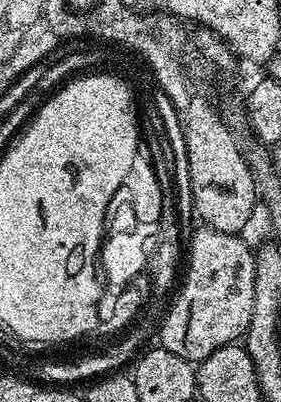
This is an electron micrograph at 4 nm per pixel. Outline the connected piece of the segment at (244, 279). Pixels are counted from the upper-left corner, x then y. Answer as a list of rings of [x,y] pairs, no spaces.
[[[201,228],[201,231],[187,242],[187,262],[189,267],[184,267],[183,277],[176,287],[177,295],[161,322],[161,338],[159,344],[167,352],[175,352],[175,356],[183,356],[183,360],[194,364],[202,362],[211,352],[224,346],[234,345],[249,329],[253,301],[255,300],[255,254],[240,236],[224,234],[218,230]]]

